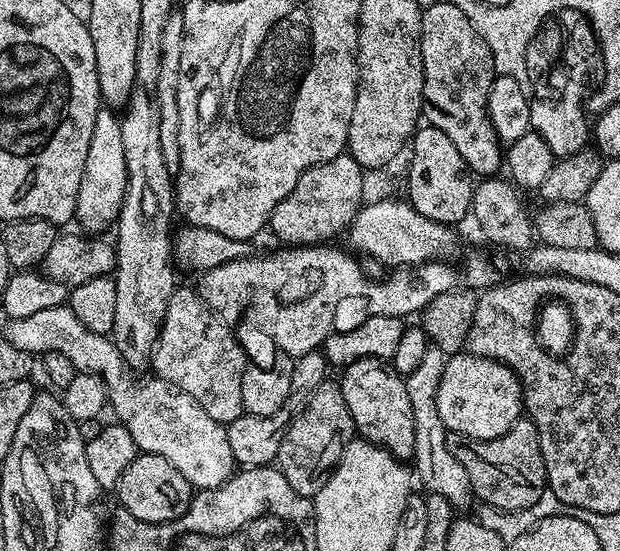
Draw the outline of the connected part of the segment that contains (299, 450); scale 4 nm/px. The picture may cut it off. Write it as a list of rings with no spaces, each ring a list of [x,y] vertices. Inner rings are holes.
[[[323,382],[309,397],[310,405],[293,421],[287,423],[286,432],[278,447],[276,467],[288,478],[288,486],[301,496],[313,497],[322,488],[326,477],[334,471],[342,449],[352,436],[354,423],[344,406],[342,389],[337,383]]]

